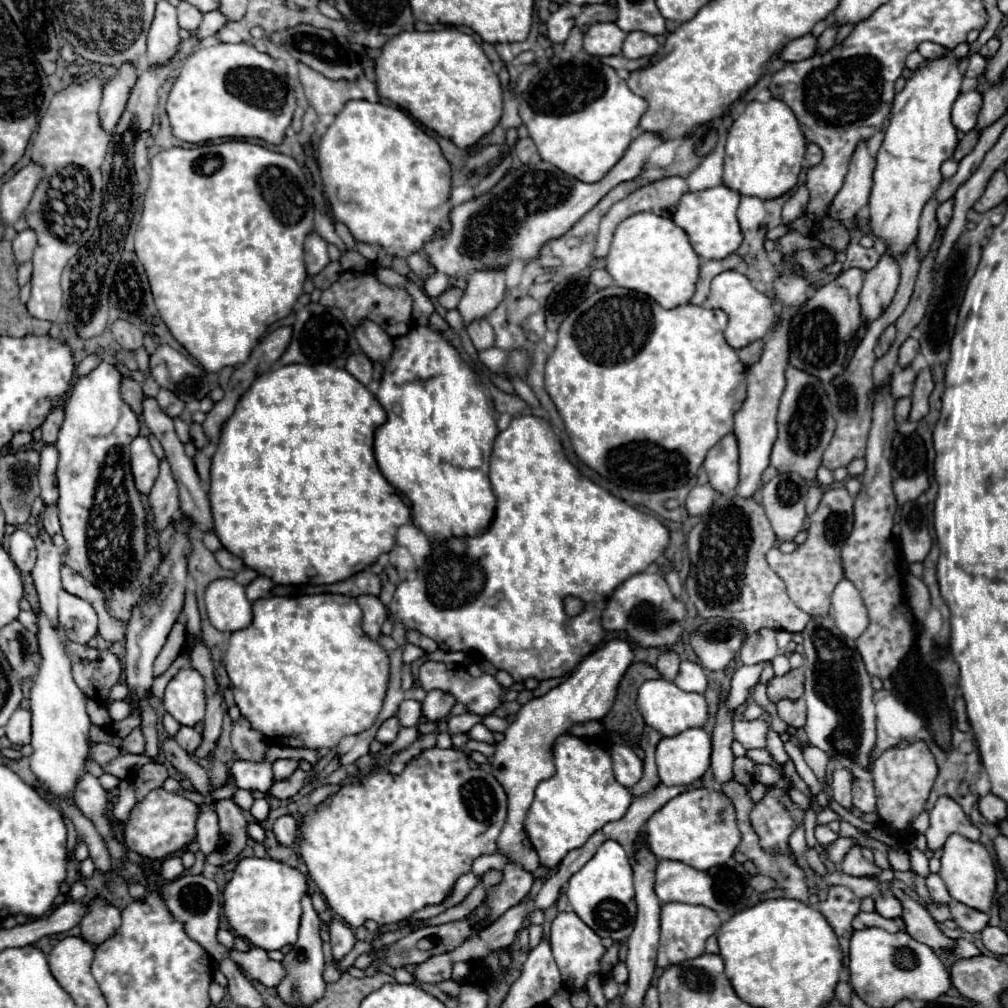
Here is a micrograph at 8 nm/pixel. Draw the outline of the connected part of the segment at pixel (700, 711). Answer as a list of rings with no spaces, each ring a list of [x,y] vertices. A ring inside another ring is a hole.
[[[664,678],[648,680],[638,690],[638,708],[646,720],[648,726],[658,730],[662,736],[676,736],[678,732],[684,732],[686,728],[704,726],[708,718],[708,706],[702,694],[696,692],[684,692],[674,682],[668,682]]]

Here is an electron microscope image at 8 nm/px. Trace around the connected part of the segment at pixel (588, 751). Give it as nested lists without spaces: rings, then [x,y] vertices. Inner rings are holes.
[[[568,734],[560,736],[554,744],[554,764],[556,764],[556,774],[550,780],[544,780],[538,784],[536,798],[526,816],[528,838],[540,856],[540,864],[546,868],[556,868],[570,850],[584,846],[584,842],[594,832],[598,832],[602,826],[606,826],[608,822],[620,820],[628,812],[628,808],[634,800],[632,792],[616,782],[614,770],[612,770],[612,760],[610,760],[608,752],[604,748],[600,748],[598,744],[594,744],[594,740],[568,736]]]

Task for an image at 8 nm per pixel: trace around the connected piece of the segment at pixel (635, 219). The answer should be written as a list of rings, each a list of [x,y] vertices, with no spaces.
[[[638,212],[626,218],[614,232],[606,270],[620,288],[630,288],[654,298],[662,308],[688,304],[694,296],[700,258],[688,242],[688,236],[670,218],[650,212]]]

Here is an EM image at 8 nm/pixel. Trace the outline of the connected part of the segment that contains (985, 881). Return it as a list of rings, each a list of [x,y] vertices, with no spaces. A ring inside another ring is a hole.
[[[950,834],[942,850],[944,850],[944,854],[942,854],[940,876],[942,876],[950,896],[970,908],[978,908],[980,912],[990,912],[992,900],[996,894],[996,884],[998,884],[994,856],[986,850],[984,844],[972,842],[960,834]]]

